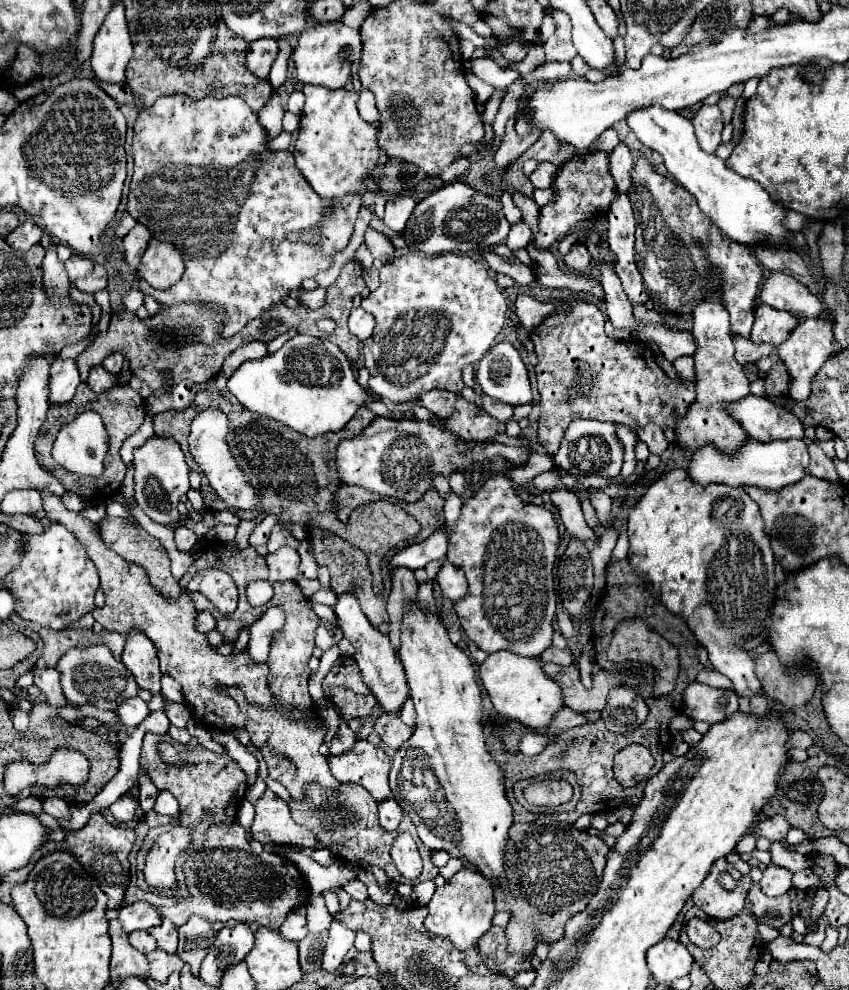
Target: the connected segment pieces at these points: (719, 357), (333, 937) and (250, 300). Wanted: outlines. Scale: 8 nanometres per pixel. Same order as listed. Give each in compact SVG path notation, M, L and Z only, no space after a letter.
M707 299L697 307L693 313L693 337L695 337L695 355L693 355L696 373L695 401L689 405L685 415L677 415L677 427L675 427L676 442L684 451L685 459L691 459L693 451L699 451L701 447L713 443L717 451L723 453L737 453L745 441L751 437L747 431L729 415L729 407L737 403L741 397L749 395L749 379L745 375L743 365L735 361L735 345L729 335L729 313L725 307L721 307L719 299Z
M333 917L331 929L329 929L329 941L327 941L325 955L323 955L323 969L331 973L337 971L337 967L343 963L345 955L353 947L353 941L355 941L355 933L347 929L339 919Z
M185 95L161 97L149 109L139 111L133 127L135 173L131 179L127 211L139 223L149 227L155 239L175 245L185 261L183 277L169 291L153 291L153 287L145 287L145 283L137 283L137 287L167 307L179 303L217 305L217 311L223 317L219 333L225 339L239 333L251 319L261 317L275 303L285 301L291 291L301 287L305 277L327 271L333 257L347 247L363 207L361 197L349 195L345 203L337 203L327 219L327 225L321 231L321 245L305 247L291 243L287 233L317 225L329 203L309 187L289 151L271 151L267 143L267 131L239 97L201 101Z

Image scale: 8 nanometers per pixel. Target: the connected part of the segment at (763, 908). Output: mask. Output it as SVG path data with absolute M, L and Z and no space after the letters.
M757 883L751 885L749 889L749 899L753 901L753 911L755 915L769 927L781 929L793 919L791 913L791 897L781 895L781 897L767 897Z

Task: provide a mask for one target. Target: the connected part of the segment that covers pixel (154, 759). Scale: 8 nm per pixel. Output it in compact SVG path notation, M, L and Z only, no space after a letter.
M145 733L143 747L141 747L141 769L149 775L153 785L157 789L167 789L175 795L175 799L181 805L179 819L175 819L171 825L183 825L189 827L189 821L197 821L203 815L203 809L213 809L217 815L221 815L221 823L233 823L237 815L237 803L243 801L245 795L245 773L239 769L235 761L231 761L227 755L215 755L213 751L197 745L195 749L185 750L184 746L176 742L169 734L158 735L159 742L164 741L174 745L178 751L184 751L187 755L185 767L169 767L161 761L157 755L157 735Z

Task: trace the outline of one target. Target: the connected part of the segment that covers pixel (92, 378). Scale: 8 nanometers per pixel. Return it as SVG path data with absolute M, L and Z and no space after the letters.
M101 365L99 367L93 367L93 371L89 371L89 381L87 381L87 385L95 391L95 393L105 393L105 391L109 391L113 385L117 385L117 377L115 375L111 375L111 373L107 373Z

